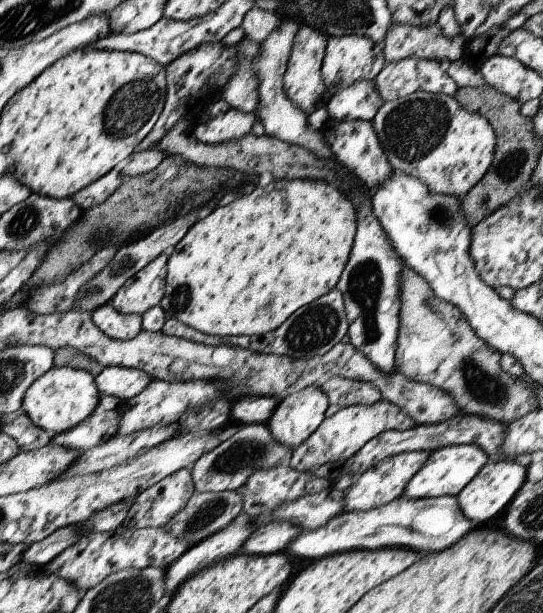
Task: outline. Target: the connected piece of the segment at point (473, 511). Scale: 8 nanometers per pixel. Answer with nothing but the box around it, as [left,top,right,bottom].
[457,460,527,526]

